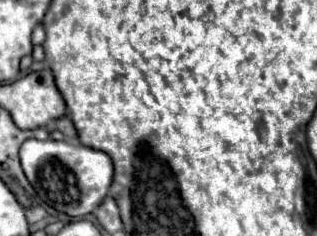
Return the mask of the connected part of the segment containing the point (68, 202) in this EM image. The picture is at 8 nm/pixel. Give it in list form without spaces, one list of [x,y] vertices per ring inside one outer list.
[[[27,139],[21,149],[21,167],[37,191],[37,195],[51,207],[71,217],[83,217],[91,213],[109,193],[113,181],[113,163],[111,159],[97,149],[83,147],[77,143],[55,141],[55,139]]]

